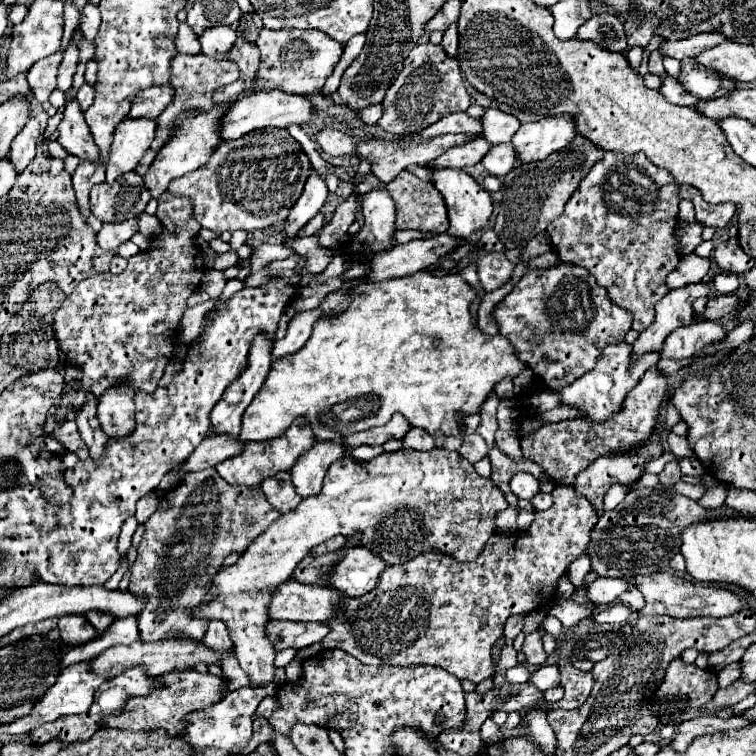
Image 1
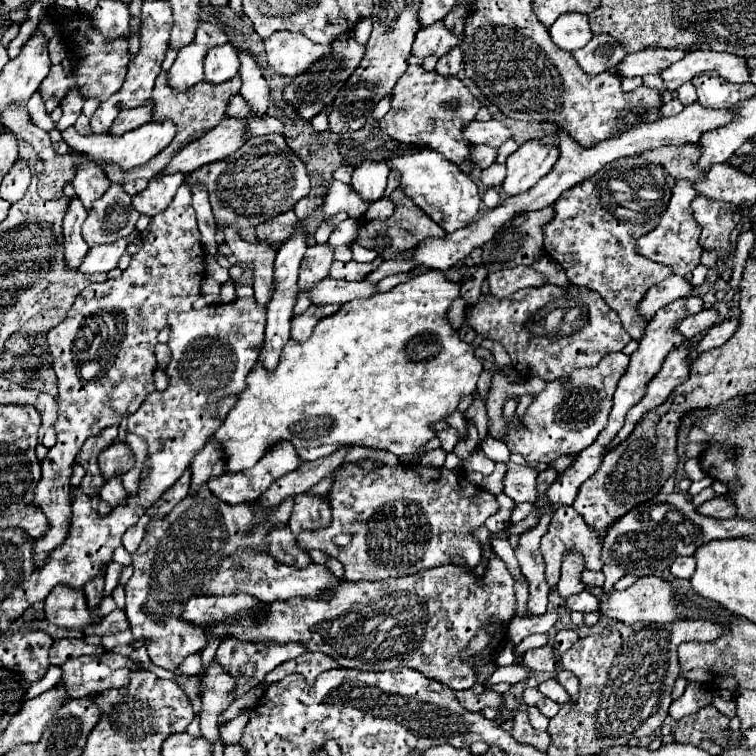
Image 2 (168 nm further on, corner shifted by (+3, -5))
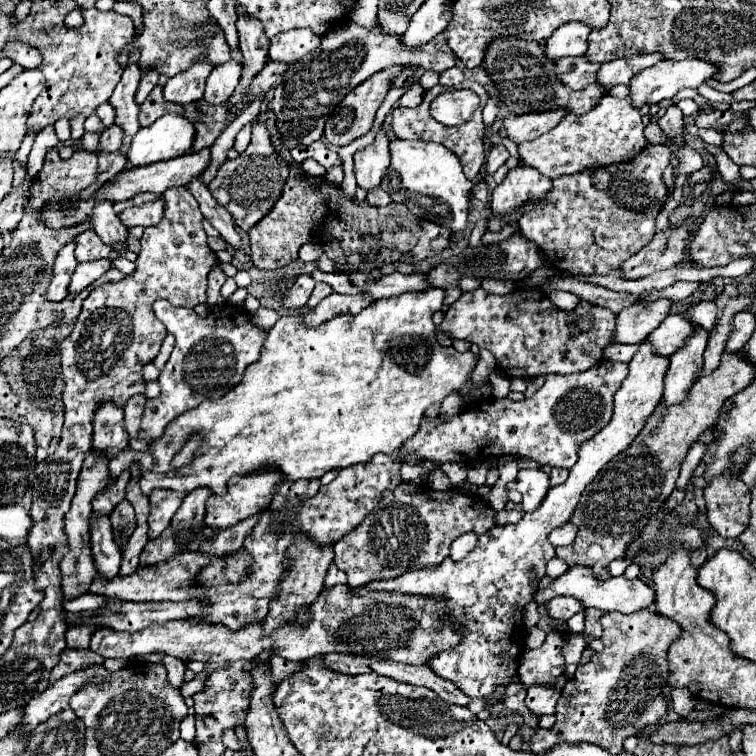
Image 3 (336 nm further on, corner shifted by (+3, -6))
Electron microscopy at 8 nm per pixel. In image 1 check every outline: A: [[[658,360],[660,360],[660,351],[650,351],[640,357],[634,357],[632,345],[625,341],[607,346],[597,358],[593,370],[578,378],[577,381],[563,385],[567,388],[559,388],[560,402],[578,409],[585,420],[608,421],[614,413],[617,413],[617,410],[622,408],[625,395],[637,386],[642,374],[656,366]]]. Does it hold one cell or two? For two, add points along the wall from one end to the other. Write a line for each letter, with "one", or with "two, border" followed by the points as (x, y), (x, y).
A: one

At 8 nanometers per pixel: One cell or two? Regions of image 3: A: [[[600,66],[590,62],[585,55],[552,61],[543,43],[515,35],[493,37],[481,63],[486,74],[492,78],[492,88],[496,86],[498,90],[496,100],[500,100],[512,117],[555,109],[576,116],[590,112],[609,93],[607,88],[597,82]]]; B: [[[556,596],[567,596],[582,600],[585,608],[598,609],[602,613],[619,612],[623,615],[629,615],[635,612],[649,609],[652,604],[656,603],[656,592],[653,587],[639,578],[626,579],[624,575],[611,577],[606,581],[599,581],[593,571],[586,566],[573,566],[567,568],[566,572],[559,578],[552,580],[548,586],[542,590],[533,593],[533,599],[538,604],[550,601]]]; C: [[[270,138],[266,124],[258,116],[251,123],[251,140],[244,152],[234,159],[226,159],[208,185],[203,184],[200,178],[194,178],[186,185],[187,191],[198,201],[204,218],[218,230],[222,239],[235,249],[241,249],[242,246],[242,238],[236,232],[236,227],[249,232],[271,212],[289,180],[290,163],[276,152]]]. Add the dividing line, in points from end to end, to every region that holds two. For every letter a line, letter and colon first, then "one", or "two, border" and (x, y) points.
A: two, border (555, 61), (554, 73), (571, 89), (580, 89), (596, 81)
B: one
C: two, border (207, 185), (206, 187), (211, 195), (230, 214), (237, 225)

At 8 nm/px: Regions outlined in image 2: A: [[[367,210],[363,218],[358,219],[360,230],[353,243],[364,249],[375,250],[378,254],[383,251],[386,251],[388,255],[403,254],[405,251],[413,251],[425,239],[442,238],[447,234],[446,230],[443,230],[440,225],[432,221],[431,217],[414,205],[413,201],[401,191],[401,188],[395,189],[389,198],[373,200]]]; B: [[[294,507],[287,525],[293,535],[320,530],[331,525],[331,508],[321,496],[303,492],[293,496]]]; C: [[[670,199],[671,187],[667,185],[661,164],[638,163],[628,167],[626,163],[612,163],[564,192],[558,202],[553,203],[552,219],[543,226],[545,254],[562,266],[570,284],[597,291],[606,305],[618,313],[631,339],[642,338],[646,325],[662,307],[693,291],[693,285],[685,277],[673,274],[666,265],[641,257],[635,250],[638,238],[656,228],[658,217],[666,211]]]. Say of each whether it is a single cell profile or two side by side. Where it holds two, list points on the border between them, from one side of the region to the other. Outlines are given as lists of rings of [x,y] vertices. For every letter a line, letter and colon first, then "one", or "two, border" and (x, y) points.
A: two, border (389, 198), (393, 205), (392, 213), (389, 216), (384, 218), (363, 218)
B: one
C: two, border (673, 274), (654, 284), (639, 300), (637, 312), (647, 322)

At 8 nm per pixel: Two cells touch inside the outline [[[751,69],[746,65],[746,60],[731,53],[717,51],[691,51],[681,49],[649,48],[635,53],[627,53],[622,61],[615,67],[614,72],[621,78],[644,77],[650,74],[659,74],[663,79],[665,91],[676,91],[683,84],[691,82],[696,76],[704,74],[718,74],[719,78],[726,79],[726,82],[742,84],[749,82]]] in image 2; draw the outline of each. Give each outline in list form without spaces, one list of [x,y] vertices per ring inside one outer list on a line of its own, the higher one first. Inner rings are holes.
[[[649,48],[635,53],[627,53],[615,67],[614,72],[621,78],[644,77],[660,74],[665,67],[683,59],[686,51],[681,49]]]
[[[691,51],[683,59],[660,71],[665,91],[676,91],[683,84],[691,82],[696,76],[718,74],[726,82],[742,84],[749,82],[751,69],[746,60],[731,53],[717,51]]]

